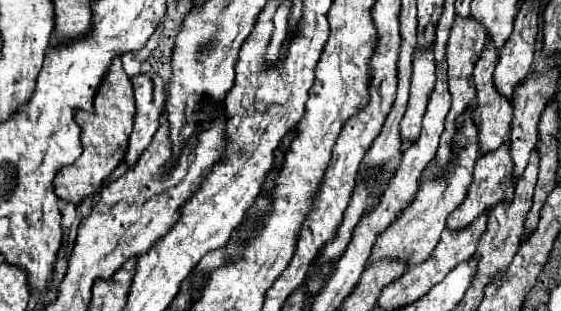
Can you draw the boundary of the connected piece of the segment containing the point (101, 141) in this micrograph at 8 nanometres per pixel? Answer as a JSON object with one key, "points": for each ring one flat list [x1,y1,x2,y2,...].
{"points":[[119,58,113,60,103,84,97,90,95,112,79,110,75,114,75,120,81,126,83,154,79,156,77,162,73,162,71,166,65,166,65,170,57,174,55,194,57,198,79,206,103,188,103,180,107,180,111,172,123,162,125,150,129,144,129,134,131,134,133,120,135,120,135,98,133,98,131,80,125,74]]}

